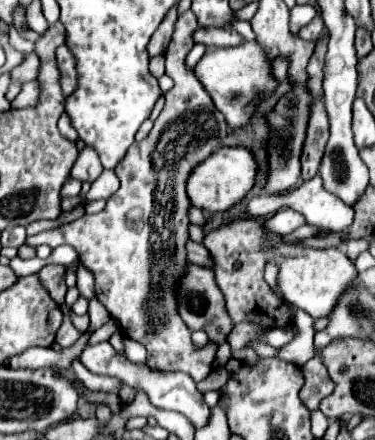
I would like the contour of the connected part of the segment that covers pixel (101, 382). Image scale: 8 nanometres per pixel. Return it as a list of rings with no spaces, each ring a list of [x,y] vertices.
[[[78,358],[72,362],[72,370],[74,370],[76,378],[82,380],[82,382],[88,386],[88,390],[92,390],[92,392],[112,392],[112,394],[120,394],[120,384],[122,384],[122,382],[118,382],[116,378],[110,378],[110,376],[90,374],[90,372],[82,366],[82,362],[80,362]]]

